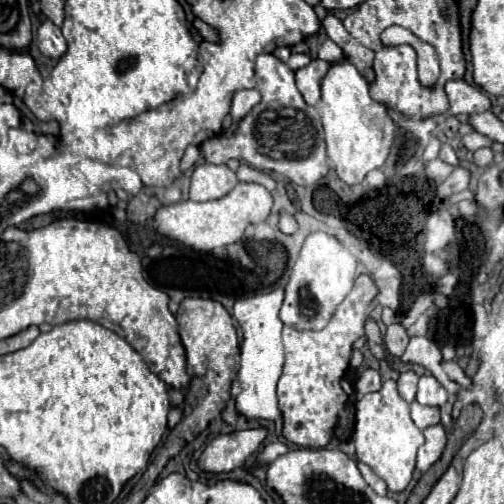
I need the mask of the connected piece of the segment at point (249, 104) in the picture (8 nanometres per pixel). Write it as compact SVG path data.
M239 90L235 96L233 96L233 102L231 102L231 116L233 116L233 122L239 122L255 104L259 104L261 100L261 94L257 90Z

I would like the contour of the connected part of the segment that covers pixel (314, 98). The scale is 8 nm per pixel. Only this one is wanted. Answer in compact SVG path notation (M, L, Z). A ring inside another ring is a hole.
M317 58L311 60L307 66L295 70L295 82L305 102L309 106L315 106L321 96L321 64L317 64Z

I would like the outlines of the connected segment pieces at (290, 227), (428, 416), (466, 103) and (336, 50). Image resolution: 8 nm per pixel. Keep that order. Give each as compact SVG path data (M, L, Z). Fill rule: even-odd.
M283 212L281 218L279 218L279 228L285 234L293 234L297 230L297 222L295 222L295 218L289 212Z
M419 402L411 404L411 418L419 430L425 430L427 426L433 426L439 422L439 408L421 406Z
M451 80L445 84L445 92L449 96L451 108L449 114L475 114L475 112L487 112L491 108L491 102L483 90L477 86L467 84L465 80Z
M325 40L319 48L319 58L327 60L327 62L337 62L337 60L343 60L343 50L333 42L333 40Z

